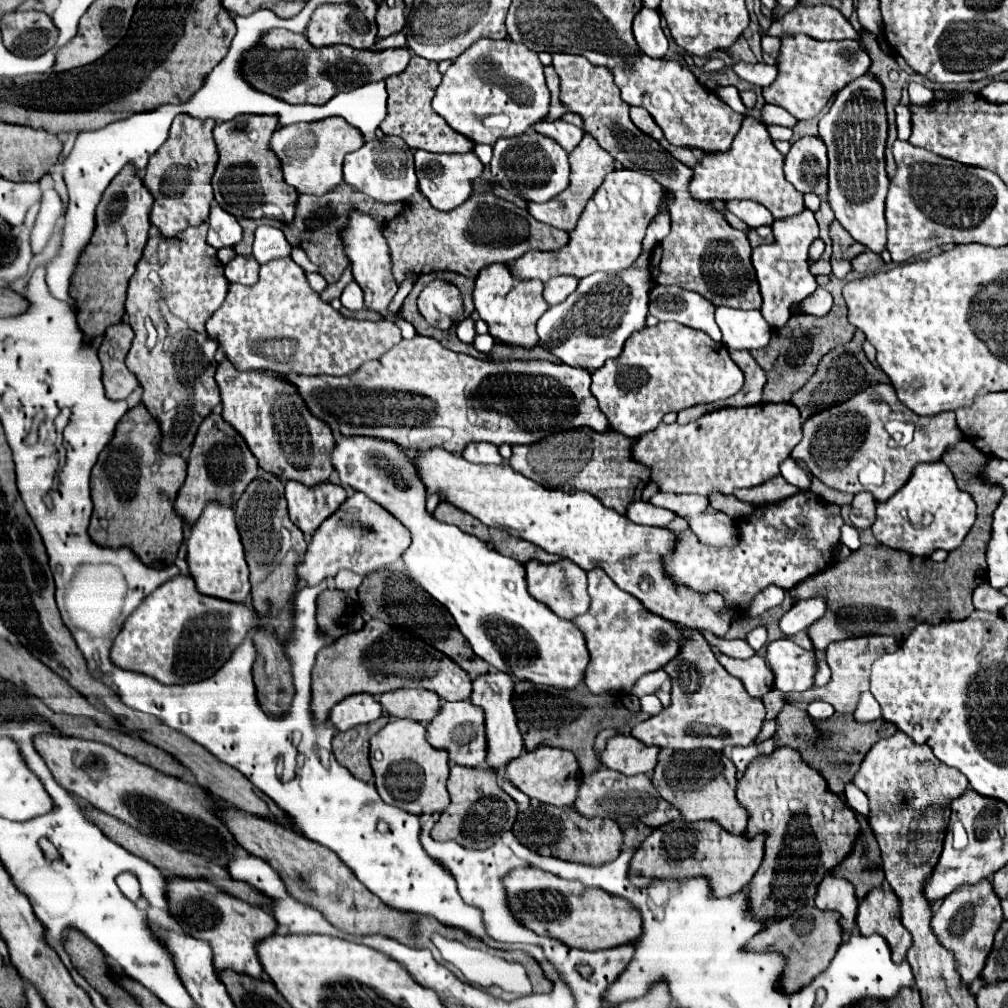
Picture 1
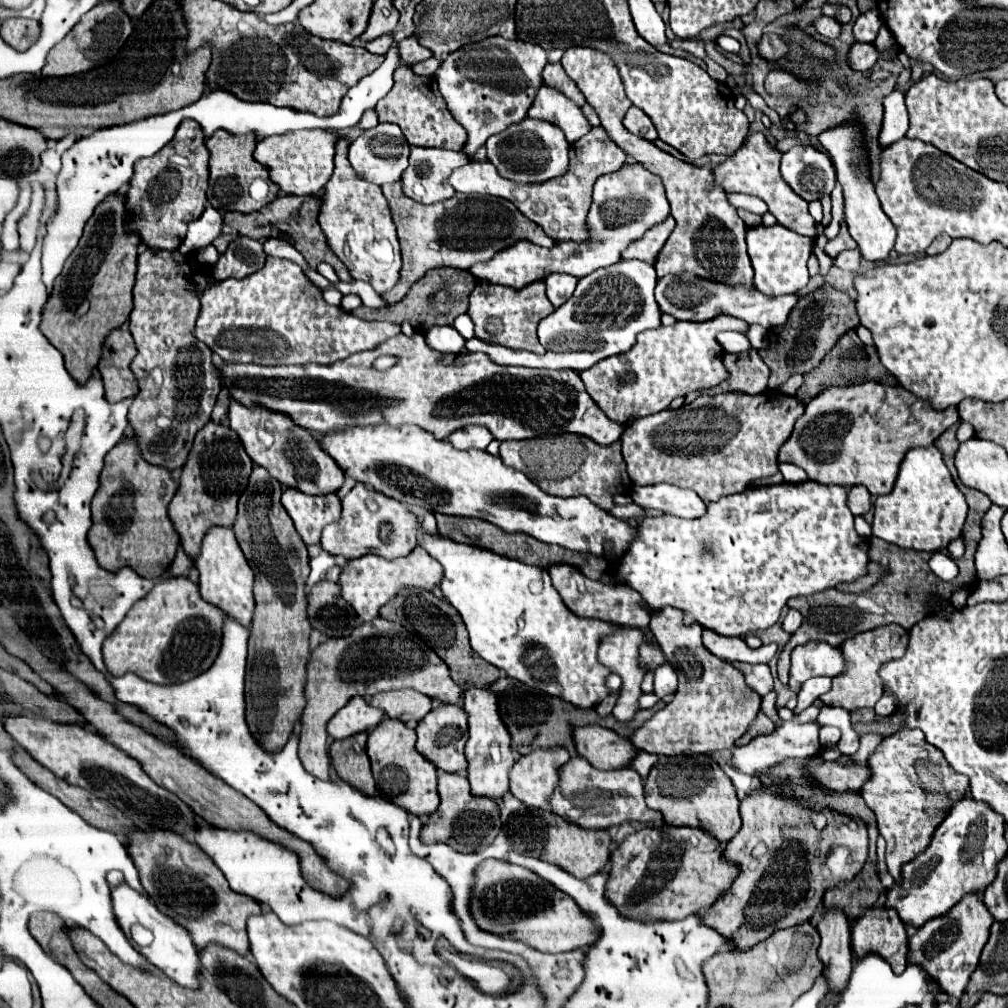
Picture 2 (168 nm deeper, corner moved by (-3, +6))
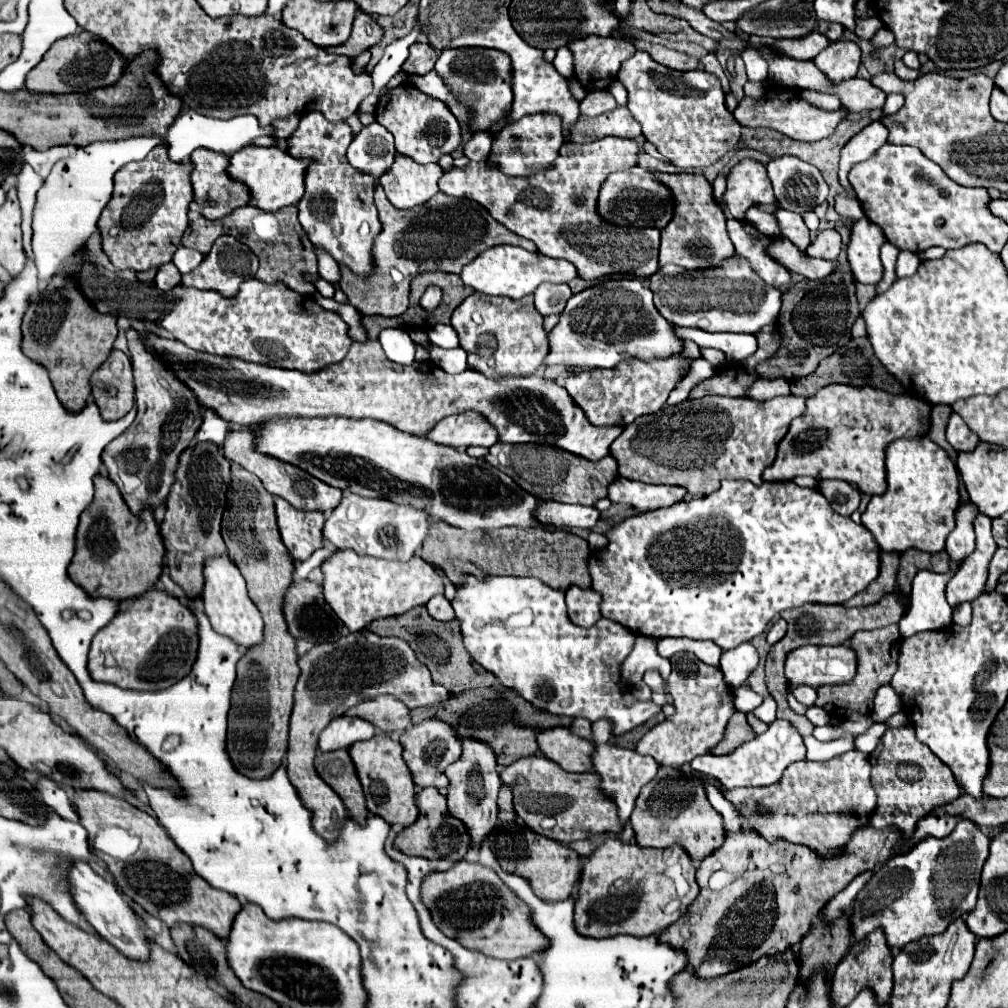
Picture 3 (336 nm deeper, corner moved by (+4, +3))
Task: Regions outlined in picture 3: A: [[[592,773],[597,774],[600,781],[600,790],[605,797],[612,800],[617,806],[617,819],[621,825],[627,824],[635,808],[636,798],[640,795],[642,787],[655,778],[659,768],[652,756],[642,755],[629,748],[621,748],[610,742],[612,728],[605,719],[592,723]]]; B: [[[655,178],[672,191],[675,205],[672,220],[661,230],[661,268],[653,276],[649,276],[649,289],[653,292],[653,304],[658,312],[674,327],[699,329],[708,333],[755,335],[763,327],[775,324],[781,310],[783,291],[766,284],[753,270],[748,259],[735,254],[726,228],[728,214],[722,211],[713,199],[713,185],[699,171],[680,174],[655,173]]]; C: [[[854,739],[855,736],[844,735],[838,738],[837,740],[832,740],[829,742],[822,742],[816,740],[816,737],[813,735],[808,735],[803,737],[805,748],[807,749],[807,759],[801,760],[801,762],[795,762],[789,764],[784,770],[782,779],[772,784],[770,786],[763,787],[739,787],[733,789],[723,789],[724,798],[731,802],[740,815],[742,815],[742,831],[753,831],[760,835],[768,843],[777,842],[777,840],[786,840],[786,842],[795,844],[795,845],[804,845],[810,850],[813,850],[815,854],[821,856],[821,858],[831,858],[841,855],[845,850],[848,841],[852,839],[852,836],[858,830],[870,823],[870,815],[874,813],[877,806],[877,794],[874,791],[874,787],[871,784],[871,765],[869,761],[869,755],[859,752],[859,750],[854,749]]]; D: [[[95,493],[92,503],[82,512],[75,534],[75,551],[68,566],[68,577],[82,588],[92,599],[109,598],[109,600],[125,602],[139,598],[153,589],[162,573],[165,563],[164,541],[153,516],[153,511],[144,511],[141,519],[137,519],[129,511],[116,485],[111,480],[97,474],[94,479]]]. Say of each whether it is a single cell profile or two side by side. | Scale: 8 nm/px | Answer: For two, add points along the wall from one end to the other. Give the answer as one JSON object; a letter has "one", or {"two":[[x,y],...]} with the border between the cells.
{"A":"one","B":{"two":[[734,254],[715,265],[696,269],[690,269],[670,262],[665,263],[661,267]]},"C":{"two":[[853,749],[824,760],[807,760]]},"D":"one"}

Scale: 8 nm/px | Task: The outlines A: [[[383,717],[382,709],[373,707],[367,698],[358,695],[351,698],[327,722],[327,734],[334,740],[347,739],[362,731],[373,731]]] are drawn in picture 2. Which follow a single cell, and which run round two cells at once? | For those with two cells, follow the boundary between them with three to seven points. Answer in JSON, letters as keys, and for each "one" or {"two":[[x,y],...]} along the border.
{"A":"one"}

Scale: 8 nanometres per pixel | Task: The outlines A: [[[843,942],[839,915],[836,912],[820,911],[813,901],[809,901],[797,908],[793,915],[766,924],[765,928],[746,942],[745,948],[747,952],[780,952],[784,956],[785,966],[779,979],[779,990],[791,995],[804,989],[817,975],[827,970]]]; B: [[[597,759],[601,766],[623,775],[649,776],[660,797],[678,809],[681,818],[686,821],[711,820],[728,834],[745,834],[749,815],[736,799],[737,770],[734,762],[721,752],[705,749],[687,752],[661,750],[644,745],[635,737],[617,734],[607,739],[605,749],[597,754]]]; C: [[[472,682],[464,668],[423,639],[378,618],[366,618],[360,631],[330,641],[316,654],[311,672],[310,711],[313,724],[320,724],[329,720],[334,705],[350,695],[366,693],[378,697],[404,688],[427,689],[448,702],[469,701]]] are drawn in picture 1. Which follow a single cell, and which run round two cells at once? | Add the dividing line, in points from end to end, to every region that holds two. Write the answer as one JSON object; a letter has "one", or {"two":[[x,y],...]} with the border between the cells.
{"A":"one","B":{"two":[[661,750],[657,753],[656,762],[650,776]]},"C":"one"}

